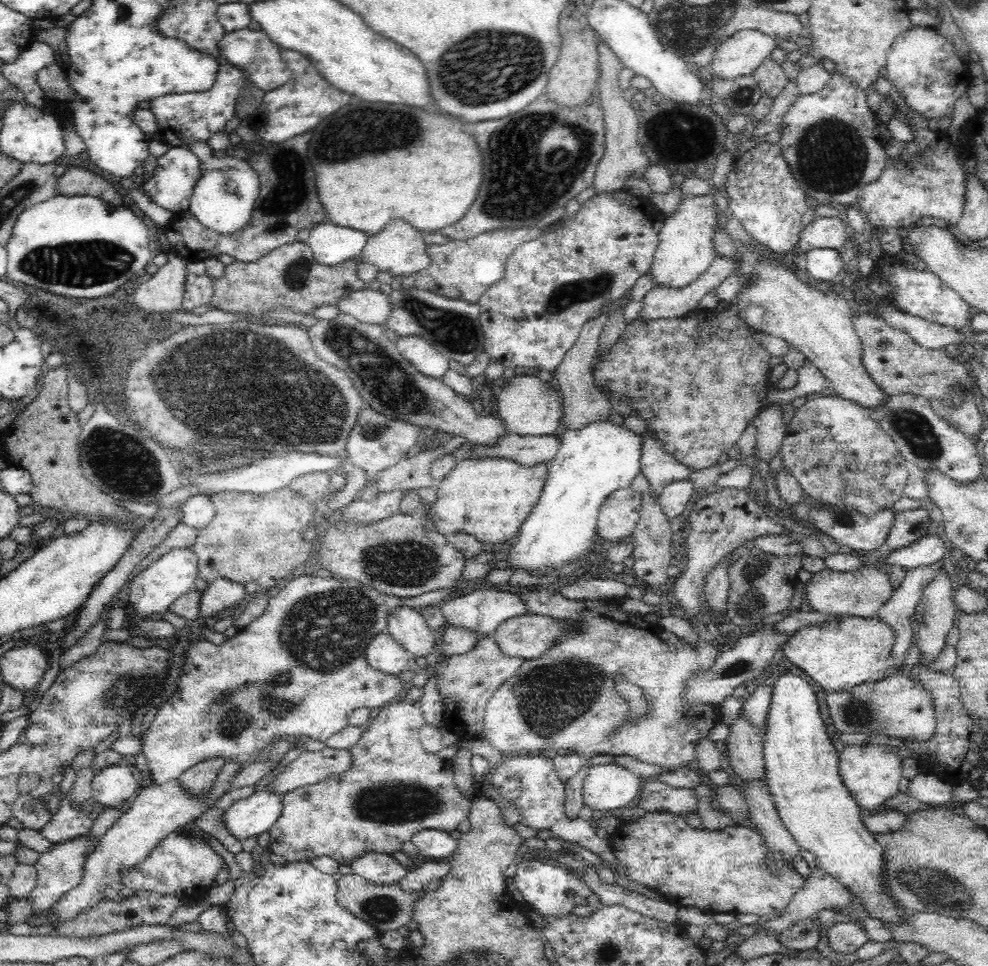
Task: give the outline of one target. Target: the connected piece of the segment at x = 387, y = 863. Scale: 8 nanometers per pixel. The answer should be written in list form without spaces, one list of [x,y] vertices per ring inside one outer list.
[[[368,851],[351,862],[352,872],[377,885],[397,883],[409,870],[392,855]]]

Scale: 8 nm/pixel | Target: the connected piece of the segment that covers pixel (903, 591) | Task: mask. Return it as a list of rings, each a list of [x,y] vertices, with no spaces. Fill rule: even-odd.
[[[938,560],[928,566],[908,570],[902,584],[893,590],[892,596],[877,610],[876,617],[884,621],[895,634],[891,650],[894,658],[903,659],[914,643],[914,628],[910,624],[916,606],[921,602],[924,587],[936,576],[943,562]]]

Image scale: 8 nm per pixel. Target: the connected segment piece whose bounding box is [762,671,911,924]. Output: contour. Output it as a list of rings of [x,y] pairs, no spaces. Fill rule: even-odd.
[[[787,671],[782,673],[773,688],[773,700],[771,703],[769,716],[767,719],[767,726],[763,734],[763,756],[765,761],[765,774],[766,774],[766,788],[772,796],[778,816],[781,818],[782,823],[786,826],[789,834],[796,840],[802,849],[812,852],[817,858],[818,865],[824,869],[832,878],[835,878],[840,884],[843,884],[854,896],[859,898],[859,902],[864,905],[864,908],[872,918],[878,918],[885,924],[894,924],[894,922],[900,922],[900,918],[904,914],[911,913],[909,910],[904,910],[894,905],[892,897],[888,895],[888,889],[886,889],[886,881],[884,881],[884,875],[882,868],[884,868],[884,849],[875,842],[874,836],[870,833],[863,824],[863,818],[860,816],[860,807],[856,804],[852,795],[848,792],[848,789],[844,786],[843,780],[839,774],[839,754],[836,752],[830,738],[827,734],[826,726],[821,718],[818,702],[814,690],[810,684],[808,684],[802,677],[792,675]]]

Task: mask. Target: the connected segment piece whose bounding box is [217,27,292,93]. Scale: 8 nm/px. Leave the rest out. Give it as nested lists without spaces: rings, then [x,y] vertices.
[[[246,27],[224,33],[222,40],[218,42],[217,50],[219,50],[219,60],[240,69],[247,81],[265,93],[286,84],[292,76],[292,71],[282,60],[281,48],[262,30],[256,31]]]

